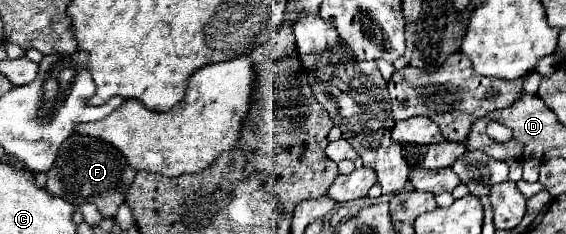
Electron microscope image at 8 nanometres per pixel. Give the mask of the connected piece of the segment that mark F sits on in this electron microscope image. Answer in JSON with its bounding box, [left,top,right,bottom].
[47,134,135,218]

